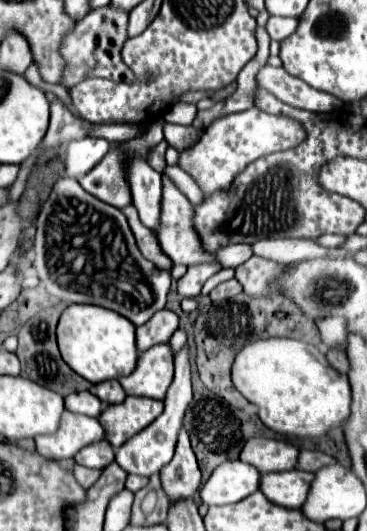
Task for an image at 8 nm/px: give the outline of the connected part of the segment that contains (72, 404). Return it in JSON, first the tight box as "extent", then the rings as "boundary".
{"extent":[64,391,104,417],"boundary":[[[90,391],[72,393],[64,401],[66,401],[66,409],[68,411],[80,413],[80,415],[88,415],[88,417],[100,417],[100,413],[104,409],[102,401],[96,395],[92,395]]]}

